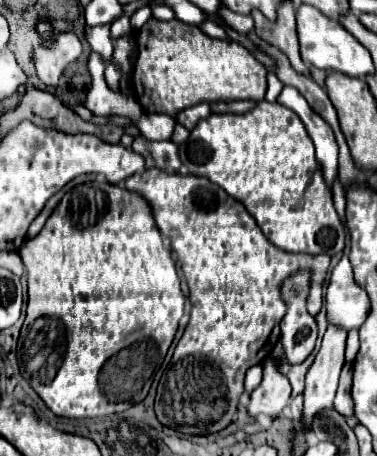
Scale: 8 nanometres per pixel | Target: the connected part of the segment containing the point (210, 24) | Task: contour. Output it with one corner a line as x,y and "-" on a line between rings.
205,21
201,26
200,29
207,34
208,36
216,39
222,39
222,40
227,40
228,36
226,31
216,24
213,21

